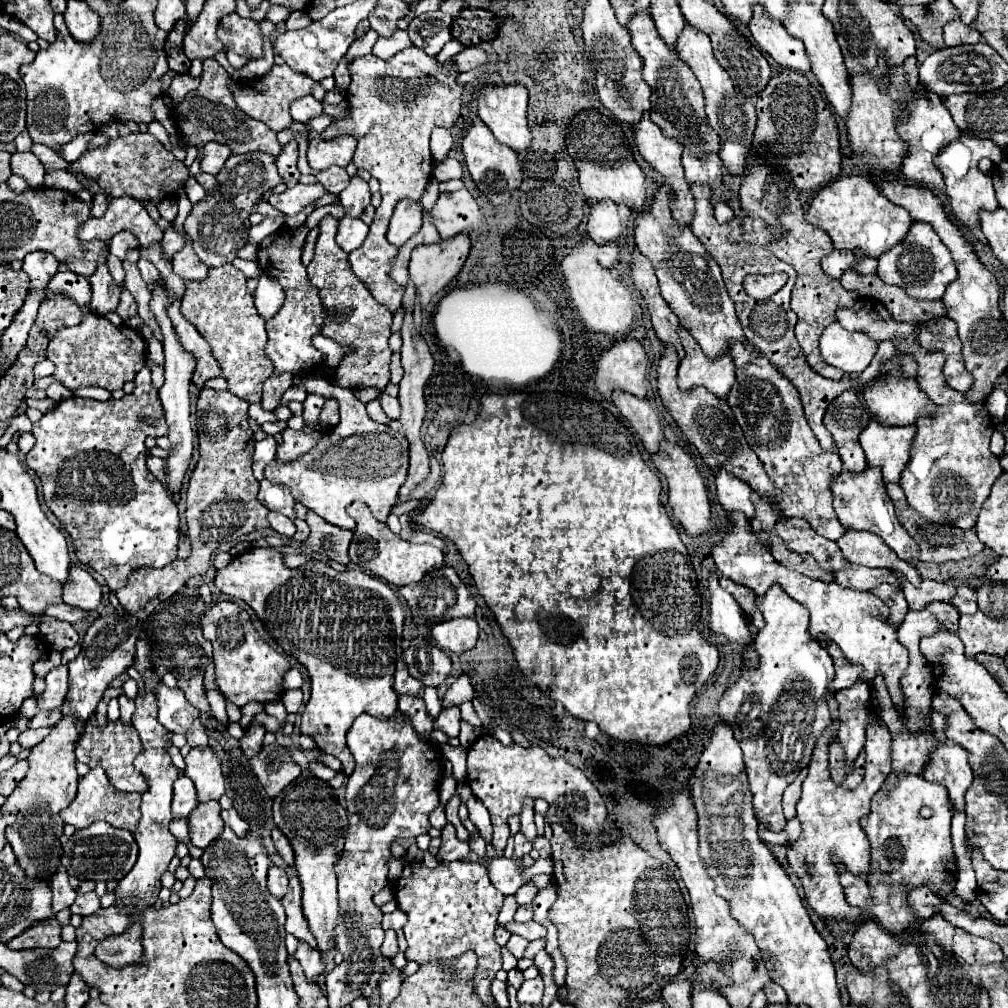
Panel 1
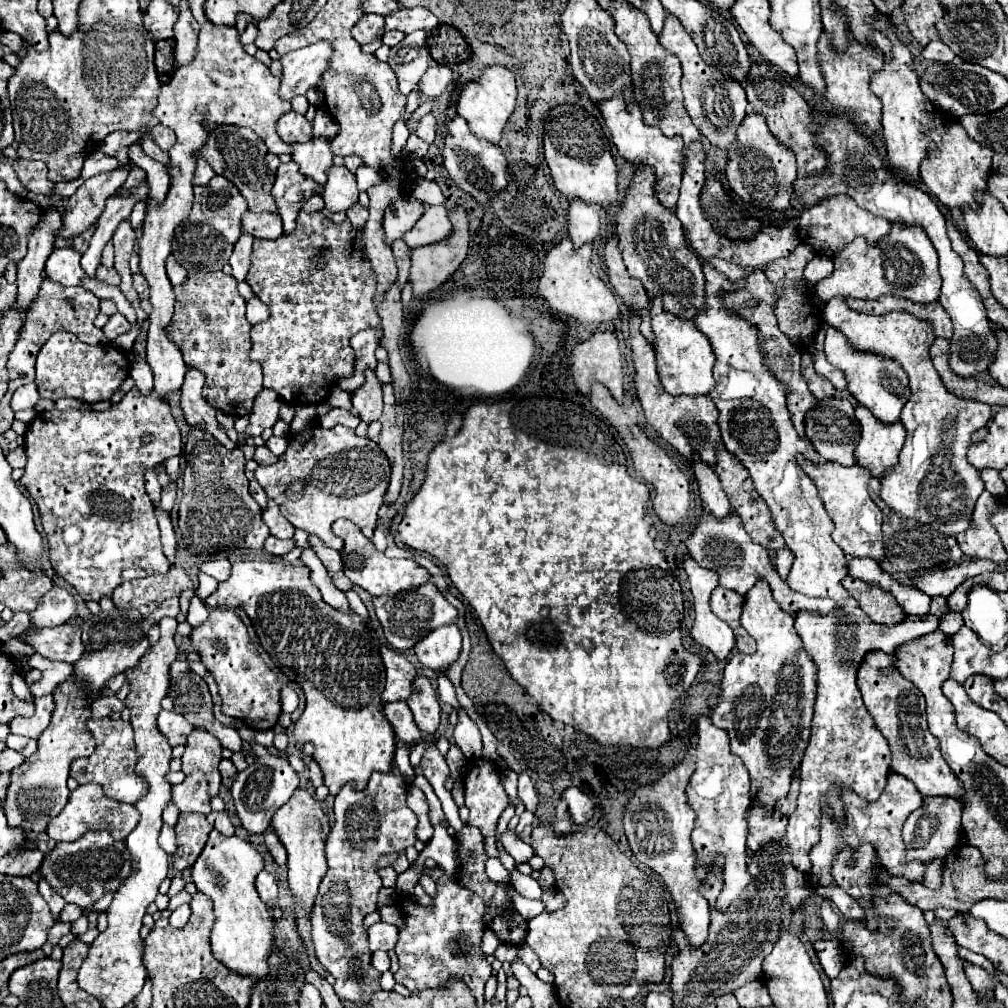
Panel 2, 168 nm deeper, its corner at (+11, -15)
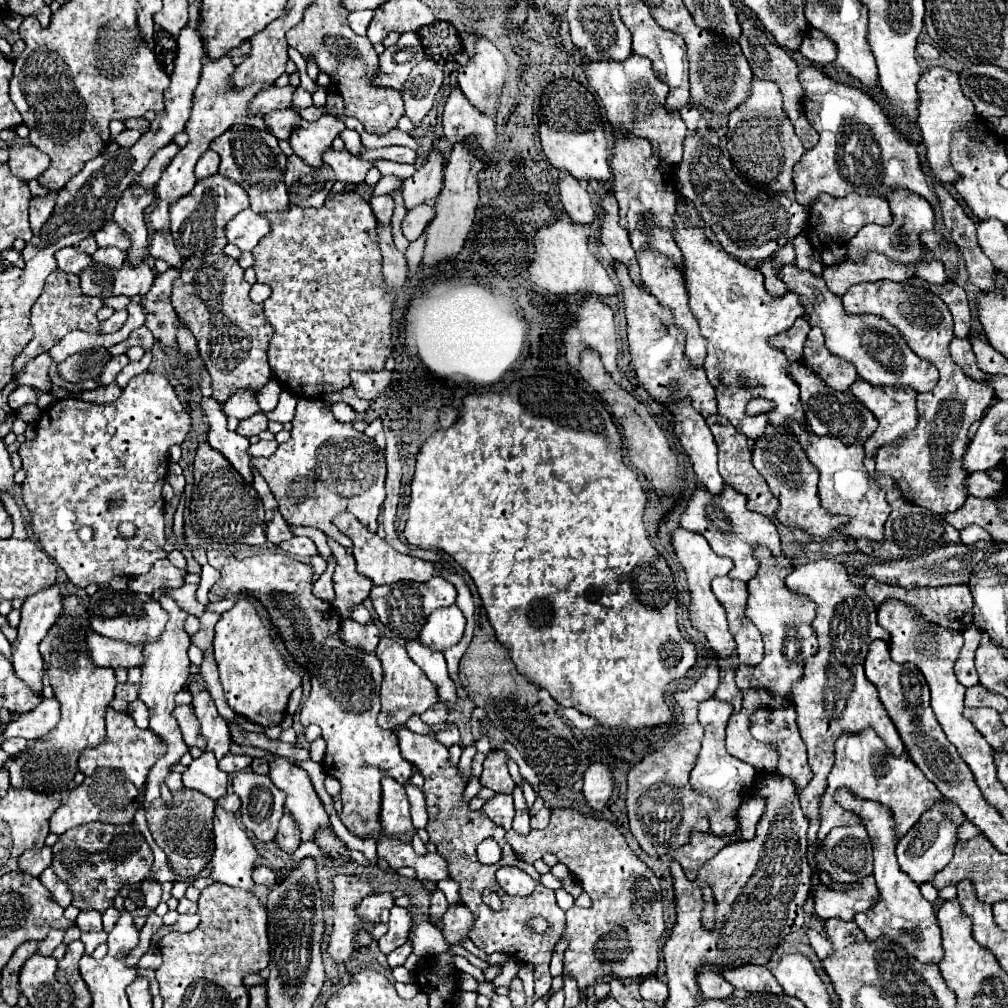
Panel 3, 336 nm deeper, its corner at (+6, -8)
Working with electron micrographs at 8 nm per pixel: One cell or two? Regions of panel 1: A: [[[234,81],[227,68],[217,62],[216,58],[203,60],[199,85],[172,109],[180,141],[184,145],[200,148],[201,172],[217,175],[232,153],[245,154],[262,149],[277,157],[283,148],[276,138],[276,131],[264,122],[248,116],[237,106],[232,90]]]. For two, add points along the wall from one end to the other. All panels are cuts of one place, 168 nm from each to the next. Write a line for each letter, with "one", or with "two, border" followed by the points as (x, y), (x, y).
A: two, border (200, 148), (206, 142), (214, 140), (225, 143), (233, 152)

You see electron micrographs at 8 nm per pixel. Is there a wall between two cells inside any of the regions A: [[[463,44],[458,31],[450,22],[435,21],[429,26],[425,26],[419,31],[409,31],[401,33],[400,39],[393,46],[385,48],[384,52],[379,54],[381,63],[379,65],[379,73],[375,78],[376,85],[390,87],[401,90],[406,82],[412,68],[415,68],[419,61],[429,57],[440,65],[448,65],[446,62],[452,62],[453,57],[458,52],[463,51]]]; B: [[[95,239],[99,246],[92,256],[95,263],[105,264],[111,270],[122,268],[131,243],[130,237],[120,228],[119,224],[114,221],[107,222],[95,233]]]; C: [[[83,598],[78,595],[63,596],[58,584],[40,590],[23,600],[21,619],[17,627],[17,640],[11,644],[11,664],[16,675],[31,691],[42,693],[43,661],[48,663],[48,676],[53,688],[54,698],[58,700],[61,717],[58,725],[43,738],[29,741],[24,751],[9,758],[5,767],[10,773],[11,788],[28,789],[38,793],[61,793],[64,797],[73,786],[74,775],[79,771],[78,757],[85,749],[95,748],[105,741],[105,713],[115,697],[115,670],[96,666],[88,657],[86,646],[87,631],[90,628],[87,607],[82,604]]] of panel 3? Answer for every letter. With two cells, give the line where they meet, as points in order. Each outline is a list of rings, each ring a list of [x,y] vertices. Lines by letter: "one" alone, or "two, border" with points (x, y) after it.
A: two, border (417, 31), (423, 52), (427, 56)
B: two, border (99, 247), (115, 246), (126, 253)
C: two, border (64, 596), (62, 598), (62, 611), (60, 615), (38, 644), (39, 653), (44, 660)

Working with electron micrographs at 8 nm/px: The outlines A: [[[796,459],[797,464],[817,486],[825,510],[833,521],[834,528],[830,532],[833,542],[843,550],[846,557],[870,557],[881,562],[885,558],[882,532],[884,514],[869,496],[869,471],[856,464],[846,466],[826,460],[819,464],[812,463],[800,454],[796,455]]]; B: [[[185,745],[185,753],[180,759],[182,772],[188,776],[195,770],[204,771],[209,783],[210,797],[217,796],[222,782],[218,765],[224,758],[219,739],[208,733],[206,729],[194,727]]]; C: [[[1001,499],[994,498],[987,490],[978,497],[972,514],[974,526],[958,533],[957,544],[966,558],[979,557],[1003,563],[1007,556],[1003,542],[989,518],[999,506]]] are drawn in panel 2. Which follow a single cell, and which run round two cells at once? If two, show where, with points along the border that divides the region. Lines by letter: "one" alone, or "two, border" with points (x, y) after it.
A: one
B: one
C: one

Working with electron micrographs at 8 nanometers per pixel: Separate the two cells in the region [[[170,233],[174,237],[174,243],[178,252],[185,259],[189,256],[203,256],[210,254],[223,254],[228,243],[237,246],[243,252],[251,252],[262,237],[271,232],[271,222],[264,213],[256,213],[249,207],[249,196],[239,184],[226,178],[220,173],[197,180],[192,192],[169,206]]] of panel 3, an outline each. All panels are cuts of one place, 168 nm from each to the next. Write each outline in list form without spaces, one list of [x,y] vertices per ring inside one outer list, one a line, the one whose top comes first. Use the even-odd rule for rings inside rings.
[[[220,173],[197,180],[192,192],[169,206],[170,233],[178,252],[185,259],[189,256],[223,254],[228,240],[225,228],[238,213],[249,208],[249,196],[239,184]]]
[[[250,207],[234,216],[225,228],[228,243],[237,246],[242,253],[251,252],[270,232],[271,222],[264,213],[256,213]]]

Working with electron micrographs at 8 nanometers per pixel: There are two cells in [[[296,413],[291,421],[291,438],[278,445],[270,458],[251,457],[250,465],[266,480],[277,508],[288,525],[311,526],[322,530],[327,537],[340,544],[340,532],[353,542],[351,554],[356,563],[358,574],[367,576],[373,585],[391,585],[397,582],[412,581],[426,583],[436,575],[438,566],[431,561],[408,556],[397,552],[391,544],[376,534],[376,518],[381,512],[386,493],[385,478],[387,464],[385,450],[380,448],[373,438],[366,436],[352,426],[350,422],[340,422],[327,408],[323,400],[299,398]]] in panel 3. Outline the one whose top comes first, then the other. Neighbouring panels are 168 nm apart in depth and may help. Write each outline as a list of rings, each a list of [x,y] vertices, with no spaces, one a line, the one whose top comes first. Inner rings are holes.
[[[299,398],[296,413],[291,421],[293,428],[291,438],[278,445],[270,458],[251,457],[250,465],[266,480],[277,508],[288,525],[311,526],[322,530],[327,537],[340,544],[340,532],[333,525],[333,518],[338,514],[350,513],[366,526],[368,531],[375,533],[376,518],[381,512],[386,493],[385,478],[387,464],[385,450],[380,448],[373,438],[366,436],[352,426],[350,422],[340,422],[327,408],[323,400]]]
[[[350,513],[336,515],[333,518],[333,525],[339,532],[352,540],[354,547],[350,551],[356,563],[357,572],[362,576],[367,576],[373,585],[391,585],[403,581],[426,583],[436,575],[438,566],[435,563],[397,552],[388,541],[380,538],[378,534],[368,531],[366,526]]]

